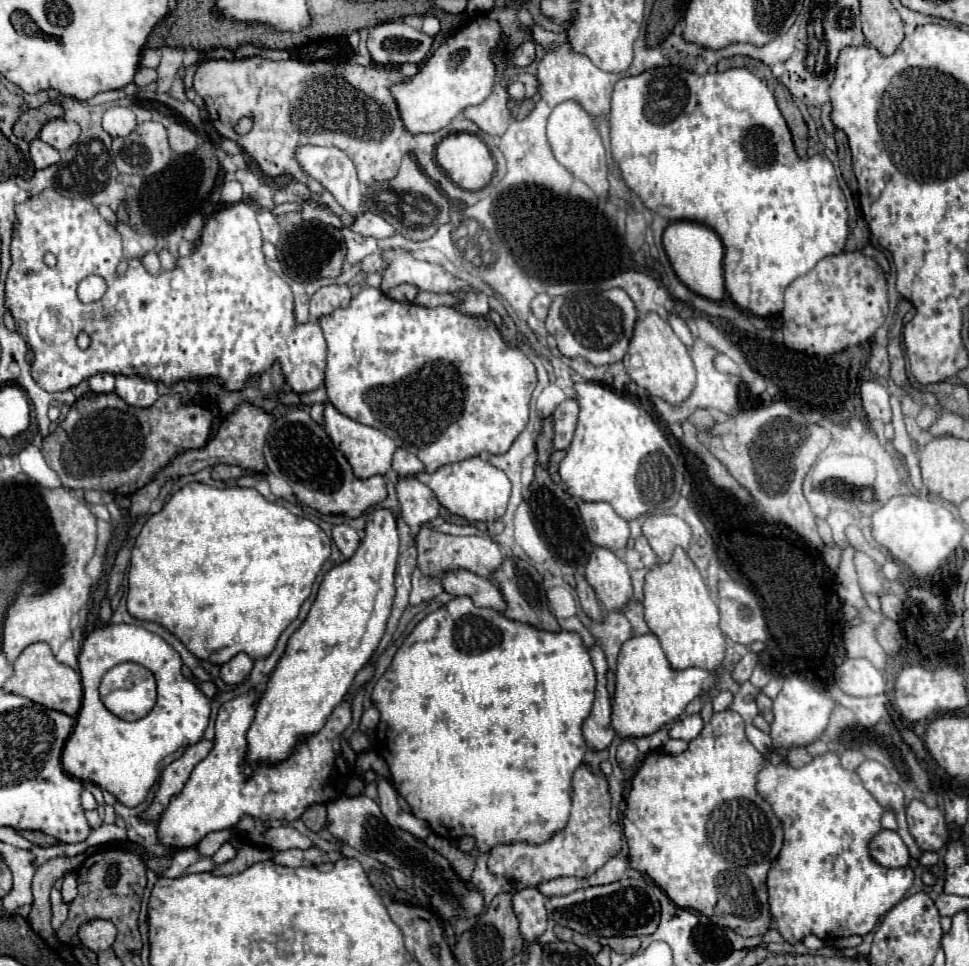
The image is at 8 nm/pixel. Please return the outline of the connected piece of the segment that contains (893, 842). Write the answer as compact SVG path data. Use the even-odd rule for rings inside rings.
M879 830L869 842L871 858L885 868L903 868L909 864L909 852L895 830Z

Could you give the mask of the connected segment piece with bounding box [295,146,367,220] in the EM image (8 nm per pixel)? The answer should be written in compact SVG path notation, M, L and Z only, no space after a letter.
M299 146L297 148L297 162L299 166L317 182L321 182L333 196L335 200L343 206L343 210L355 220L359 218L367 208L365 208L365 188L361 186L361 182L357 180L357 172L355 172L355 166L353 162L339 150L339 148L313 148L313 150L319 150L319 152L305 152L305 146Z

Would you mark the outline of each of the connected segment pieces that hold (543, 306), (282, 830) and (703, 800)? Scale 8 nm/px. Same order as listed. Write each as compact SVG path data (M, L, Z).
M539 294L533 298L531 302L531 312L539 318L539 320L545 320L547 318L547 312L549 312L549 306L551 306L551 298L547 294Z
M245 816L237 826L237 830L247 832L249 840L261 848L273 848L273 850L289 850L289 848L311 848L313 842L297 832L291 826L279 826L279 828L265 828L257 818L249 818Z
M733 710L717 712L717 714L713 714L711 722L707 722L703 726L701 734L689 742L689 748L683 754L671 756L671 754L665 754L665 752L651 752L645 758L643 768L639 768L639 772L635 774L635 778L631 782L631 792L629 792L629 798L627 798L627 810L625 810L625 818L623 818L623 832L625 832L627 844L629 844L629 864L631 864L631 868L649 874L679 908L693 908L693 910L705 914L717 926L731 928L741 936L763 936L767 930L773 928L773 916L769 914L765 880L767 880L769 868L773 866L773 862L777 860L777 856L781 852L783 826L781 826L781 820L775 816L771 804L763 796L759 796L759 792L755 788L757 774L759 774L759 770L763 768L765 762L767 762L767 758L745 736L743 718Z

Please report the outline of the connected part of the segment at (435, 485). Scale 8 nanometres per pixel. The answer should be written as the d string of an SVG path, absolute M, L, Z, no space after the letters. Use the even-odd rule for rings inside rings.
M467 458L463 462L441 466L437 472L427 476L427 486L433 490L439 504L443 504L451 514L457 514L469 522L501 518L507 510L507 500L511 494L511 482L505 472L481 458Z

